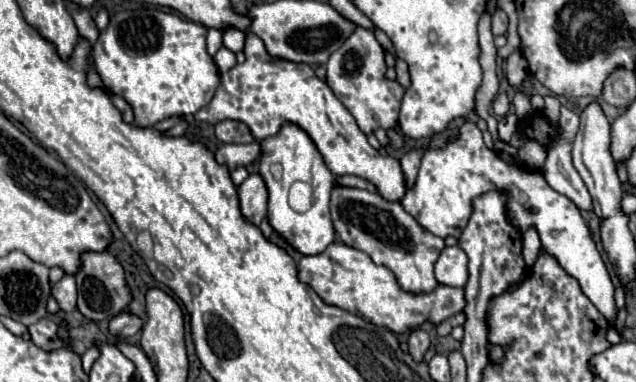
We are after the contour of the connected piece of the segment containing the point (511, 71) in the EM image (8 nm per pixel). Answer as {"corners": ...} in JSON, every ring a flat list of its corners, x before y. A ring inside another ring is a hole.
{"corners":[[514,51,506,59,506,79,512,87,518,87,528,75,528,61,520,51]]}

